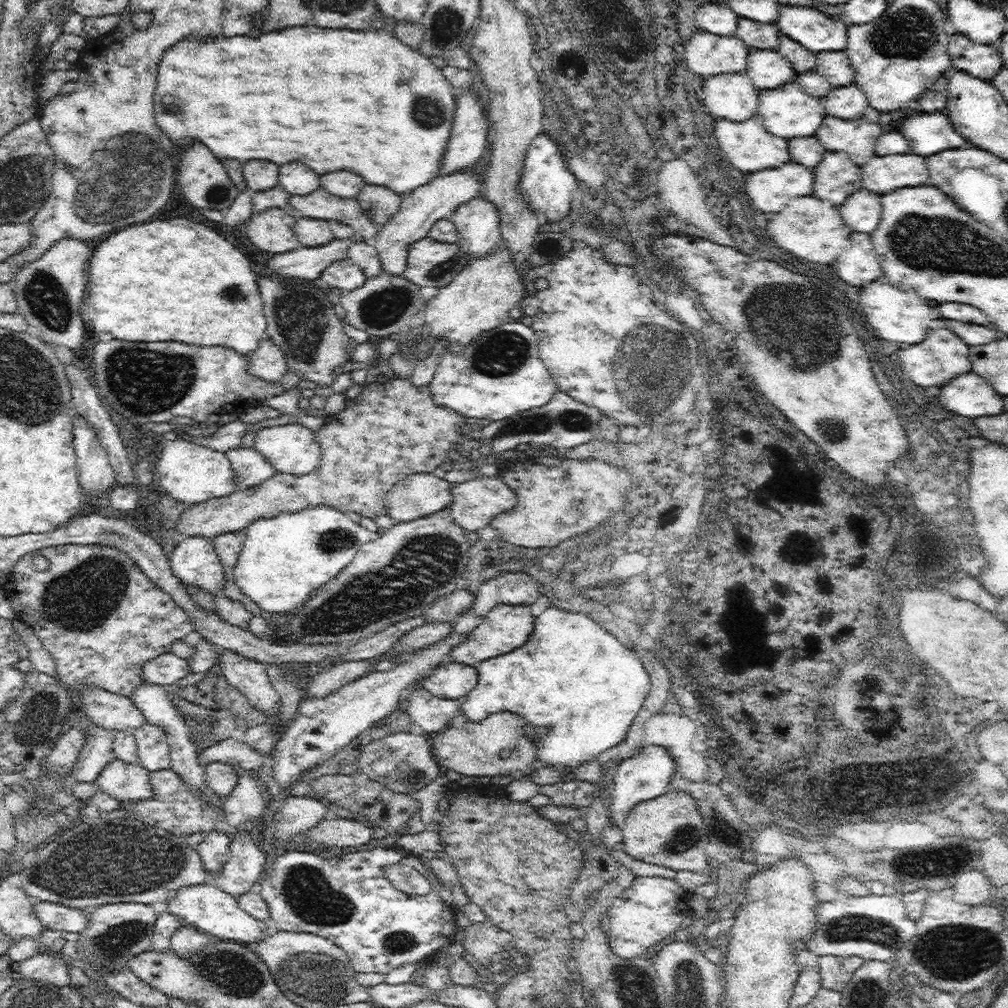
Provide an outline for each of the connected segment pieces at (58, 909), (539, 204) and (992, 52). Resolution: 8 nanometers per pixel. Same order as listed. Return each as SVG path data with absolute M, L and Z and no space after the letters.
M39 900L34 903L34 911L44 926L57 933L62 930L82 933L88 928L90 910Z
M545 132L538 134L527 148L524 164L518 189L528 205L528 211L538 214L542 222L562 220L571 211L572 194L578 180L565 165L557 142Z
M960 32L951 37L948 53L955 70L989 81L1003 67L997 45L975 43Z

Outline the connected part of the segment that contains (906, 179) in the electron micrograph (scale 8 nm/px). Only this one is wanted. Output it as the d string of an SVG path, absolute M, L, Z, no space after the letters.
M917 154L874 155L862 168L862 186L876 194L888 194L896 188L918 186L929 180L924 158Z

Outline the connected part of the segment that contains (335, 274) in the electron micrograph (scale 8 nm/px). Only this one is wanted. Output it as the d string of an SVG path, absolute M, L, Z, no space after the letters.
M349 256L332 262L322 271L321 278L330 287L342 288L344 291L360 288L366 280L363 270Z

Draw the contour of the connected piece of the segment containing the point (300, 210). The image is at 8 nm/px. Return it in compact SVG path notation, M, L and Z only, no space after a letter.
M322 186L308 196L290 195L288 205L301 218L340 221L351 226L358 238L373 243L379 226L368 218L356 198L341 198L330 195Z

